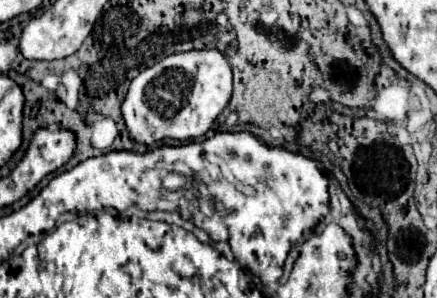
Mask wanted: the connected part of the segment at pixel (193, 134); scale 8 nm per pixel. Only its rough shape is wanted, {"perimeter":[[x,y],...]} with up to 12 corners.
{"perimeter":[[218,49],[144,69],[122,115],[138,143],[202,137],[232,95]]}

